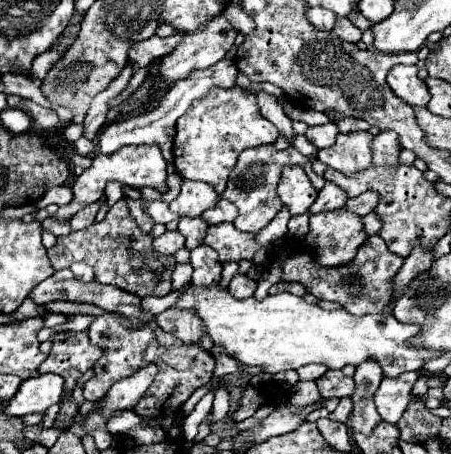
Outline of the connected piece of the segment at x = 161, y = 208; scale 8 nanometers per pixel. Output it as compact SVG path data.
M160 200L150 202L148 208L146 208L146 212L154 218L154 222L160 222L160 224L168 224L172 220L178 220L178 216L168 210L168 204L166 202L160 202Z

